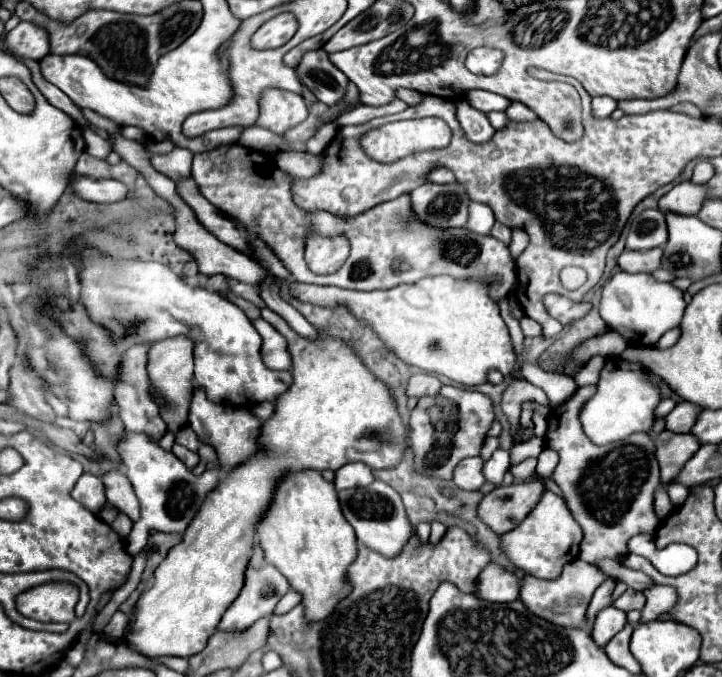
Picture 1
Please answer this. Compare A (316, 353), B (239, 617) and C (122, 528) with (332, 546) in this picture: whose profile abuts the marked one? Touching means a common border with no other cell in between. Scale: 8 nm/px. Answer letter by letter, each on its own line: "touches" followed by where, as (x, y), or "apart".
A: touches (275, 493)
B: touches (279, 572)
C: apart

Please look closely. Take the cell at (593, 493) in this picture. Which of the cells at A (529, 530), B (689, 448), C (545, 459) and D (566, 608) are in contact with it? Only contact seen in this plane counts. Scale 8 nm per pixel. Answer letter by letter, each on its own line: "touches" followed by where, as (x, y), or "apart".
A: touches (577, 522)
B: touches (656, 461)
C: touches (557, 456)
D: touches (587, 562)

